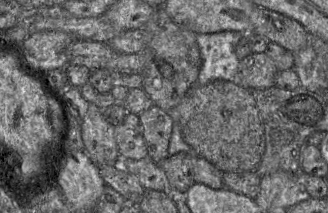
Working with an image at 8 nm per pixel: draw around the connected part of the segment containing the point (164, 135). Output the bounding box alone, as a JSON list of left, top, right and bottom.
[139,105,173,164]

